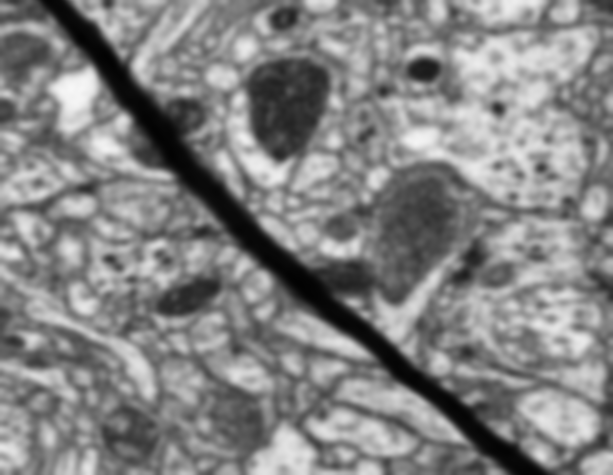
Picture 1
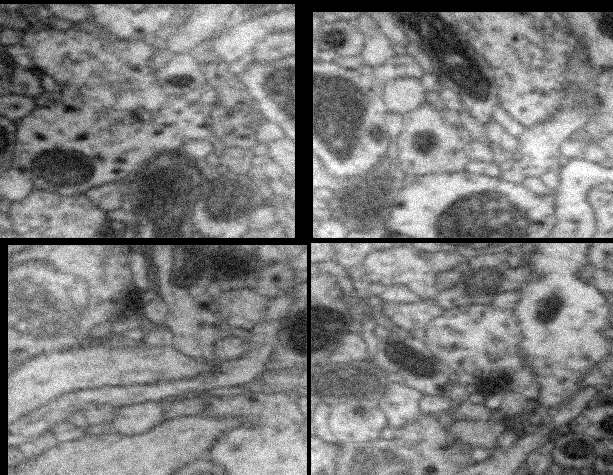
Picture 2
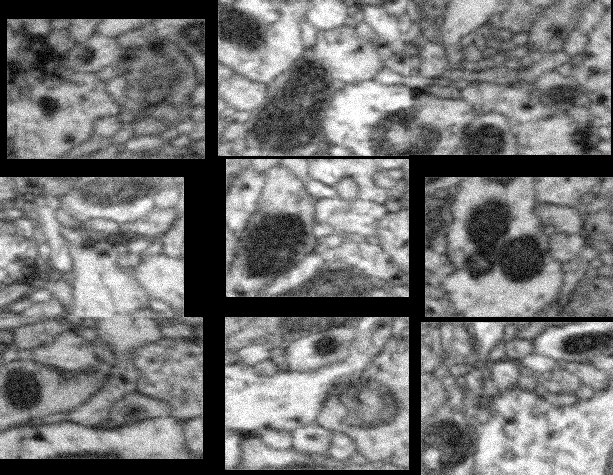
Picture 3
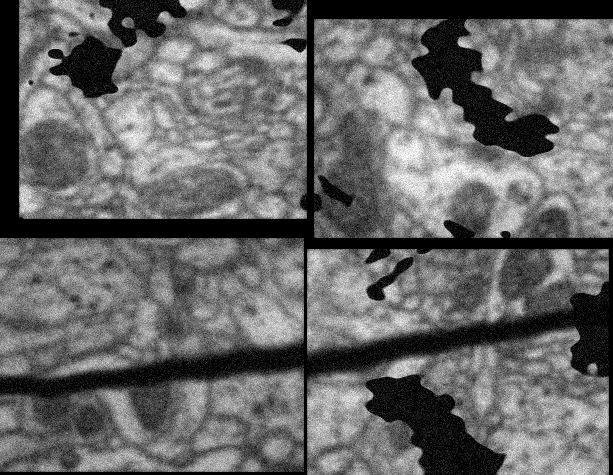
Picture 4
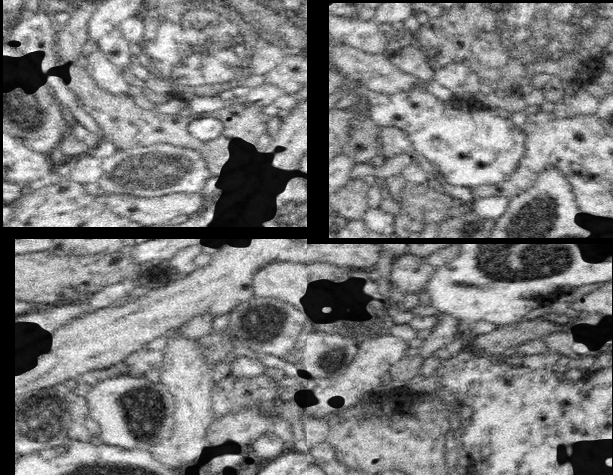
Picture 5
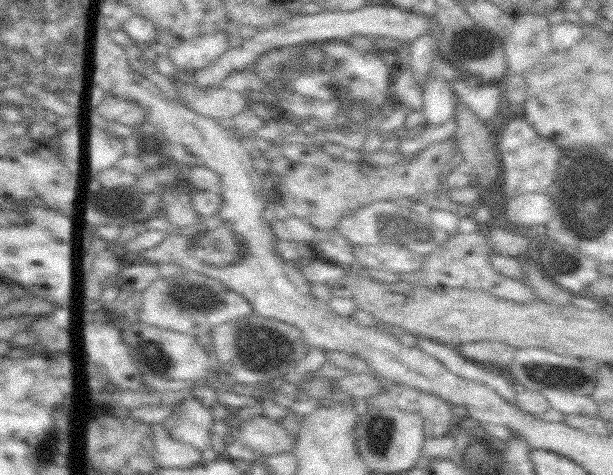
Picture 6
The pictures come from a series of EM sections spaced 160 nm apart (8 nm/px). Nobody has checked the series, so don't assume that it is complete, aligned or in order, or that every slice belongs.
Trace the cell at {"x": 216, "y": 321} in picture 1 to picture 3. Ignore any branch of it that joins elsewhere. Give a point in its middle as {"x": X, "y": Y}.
{"x": 189, "y": 374}

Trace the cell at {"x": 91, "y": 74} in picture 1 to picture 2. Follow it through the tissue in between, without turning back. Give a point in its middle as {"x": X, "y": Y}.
{"x": 564, "y": 321}

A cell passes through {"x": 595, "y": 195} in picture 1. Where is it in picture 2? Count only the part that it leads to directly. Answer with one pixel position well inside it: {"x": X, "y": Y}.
{"x": 15, "y": 187}

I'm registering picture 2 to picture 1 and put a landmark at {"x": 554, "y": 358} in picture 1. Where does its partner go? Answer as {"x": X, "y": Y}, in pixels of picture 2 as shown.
{"x": 32, "y": 326}

